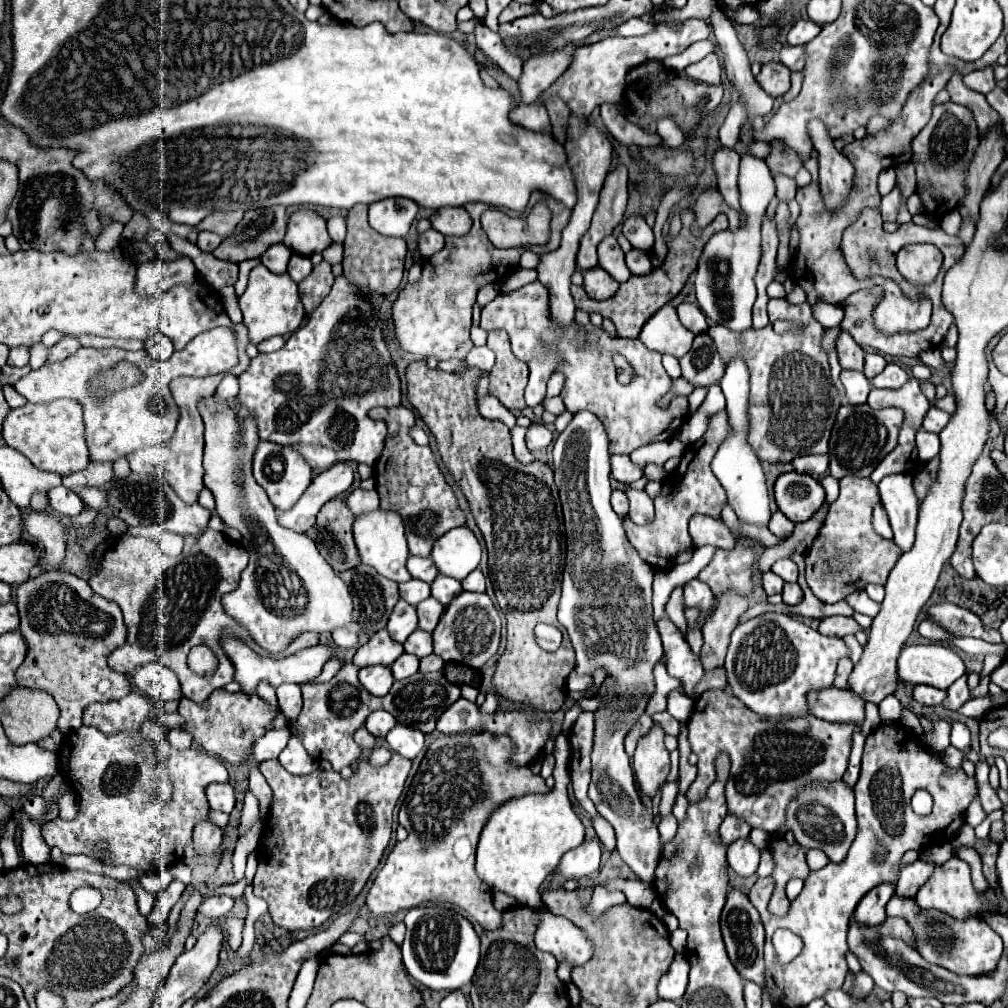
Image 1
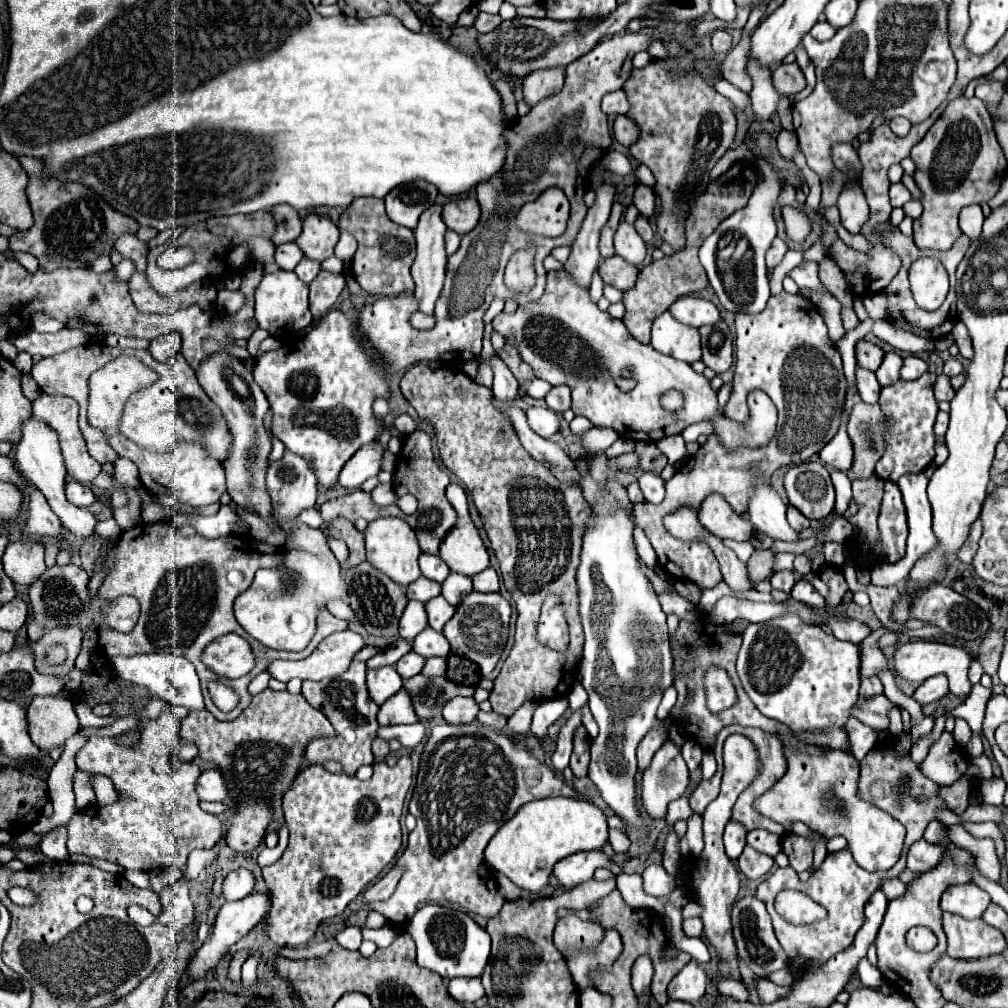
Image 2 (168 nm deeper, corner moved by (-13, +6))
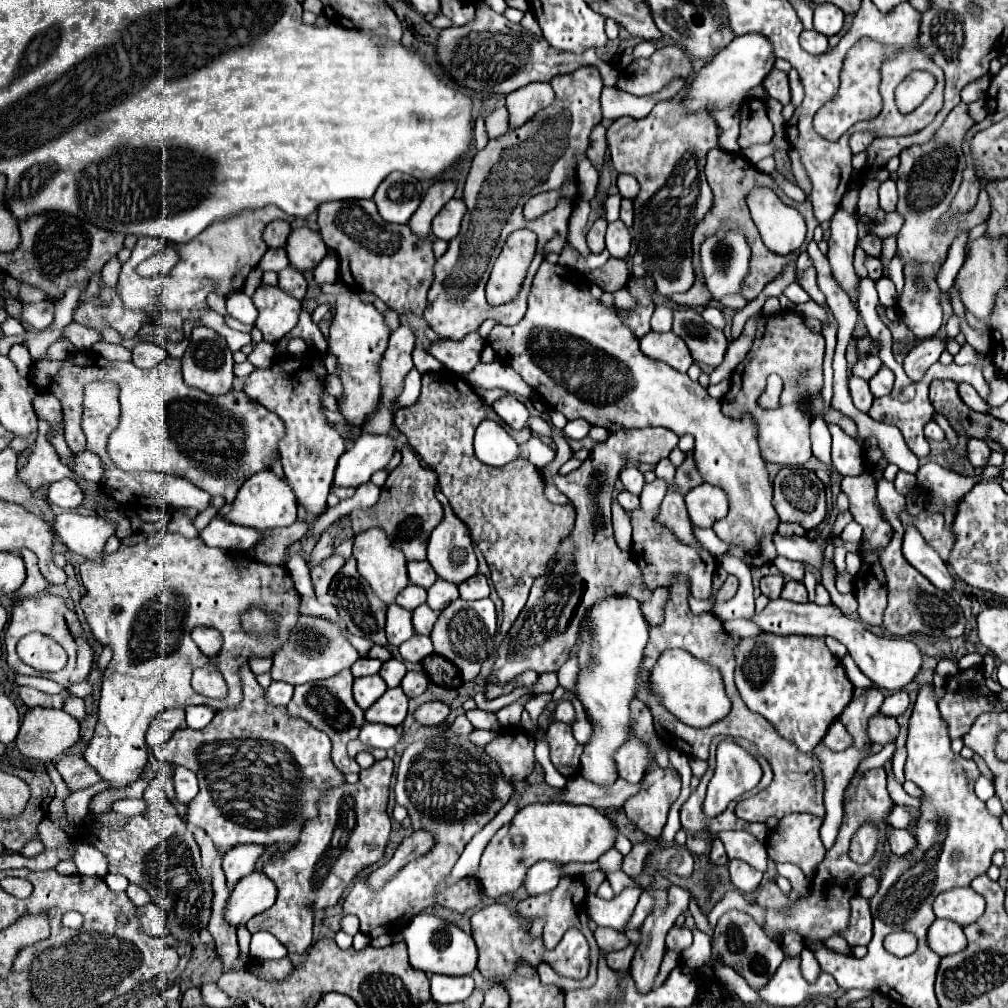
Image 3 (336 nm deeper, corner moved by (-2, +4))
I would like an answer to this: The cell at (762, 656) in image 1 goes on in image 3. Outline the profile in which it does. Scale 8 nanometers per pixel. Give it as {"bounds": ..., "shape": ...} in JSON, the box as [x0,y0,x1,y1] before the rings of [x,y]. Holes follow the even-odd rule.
{"bounds":[735,632,853,752],"shape":[[[765,632],[755,638],[743,638],[739,648],[735,650],[735,658],[737,658],[735,682],[747,708],[769,720],[773,728],[779,732],[779,736],[793,742],[801,752],[807,750],[811,752],[823,740],[827,728],[853,698],[853,684],[849,682],[841,662],[825,646],[823,638],[777,636]]]}

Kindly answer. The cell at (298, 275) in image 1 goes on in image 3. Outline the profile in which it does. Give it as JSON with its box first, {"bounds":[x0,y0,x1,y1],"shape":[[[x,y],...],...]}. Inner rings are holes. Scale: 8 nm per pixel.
{"bounds":[279,266,307,300],"shape":[[[289,266],[289,268],[279,272],[279,288],[285,294],[297,298],[297,300],[303,300],[305,290],[307,290],[307,282],[305,282],[305,278],[303,278],[303,274],[299,270]]]}

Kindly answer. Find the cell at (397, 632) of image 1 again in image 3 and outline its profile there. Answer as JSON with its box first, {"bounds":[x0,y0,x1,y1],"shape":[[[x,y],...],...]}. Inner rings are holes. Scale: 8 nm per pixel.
{"bounds":[385,604,415,646],"shape":[[[389,604],[385,632],[391,646],[399,646],[403,644],[403,640],[409,640],[415,634],[411,624],[411,612],[405,608],[399,608],[397,604]]]}

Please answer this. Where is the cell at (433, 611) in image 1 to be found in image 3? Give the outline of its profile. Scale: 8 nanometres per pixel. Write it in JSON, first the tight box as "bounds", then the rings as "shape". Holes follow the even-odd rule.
{"bounds":[413,604,437,634],"shape":[[[421,604],[413,610],[413,628],[417,634],[429,634],[433,630],[433,624],[437,620],[437,612],[431,610],[427,604]]]}

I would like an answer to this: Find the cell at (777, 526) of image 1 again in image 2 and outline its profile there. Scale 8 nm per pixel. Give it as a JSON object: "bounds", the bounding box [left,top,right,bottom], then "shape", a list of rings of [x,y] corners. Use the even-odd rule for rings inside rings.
{"bounds":[788,506,810,530],"shape":[[[788,506],[788,524],[794,528],[794,530],[804,530],[804,528],[808,528],[810,526],[810,520],[802,514],[802,512],[798,512],[794,506]]]}

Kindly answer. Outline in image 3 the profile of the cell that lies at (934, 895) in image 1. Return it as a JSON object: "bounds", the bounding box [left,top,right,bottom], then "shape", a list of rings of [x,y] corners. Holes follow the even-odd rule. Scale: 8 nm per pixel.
{"bounds":[935,888,985,926],"shape":[[[953,888],[935,898],[935,916],[957,922],[961,926],[973,924],[985,910],[983,896],[975,894],[973,888]]]}

